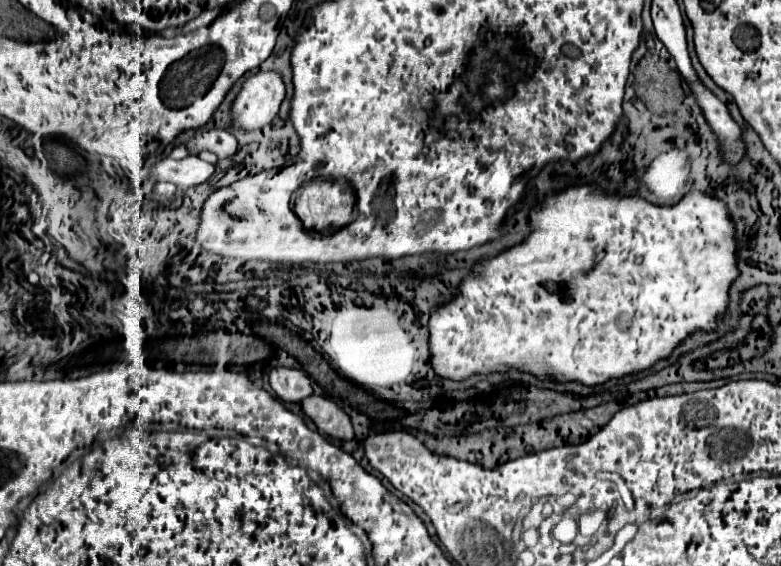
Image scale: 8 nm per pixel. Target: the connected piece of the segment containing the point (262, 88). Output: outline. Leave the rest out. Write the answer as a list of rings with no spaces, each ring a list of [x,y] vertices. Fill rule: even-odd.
[[[258,72],[250,76],[230,108],[230,126],[252,132],[272,122],[284,98],[284,82],[276,72]]]

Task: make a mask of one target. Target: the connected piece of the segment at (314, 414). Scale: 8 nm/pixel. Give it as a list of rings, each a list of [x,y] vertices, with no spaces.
[[[308,396],[300,402],[302,412],[314,422],[318,432],[336,440],[352,440],[354,428],[350,424],[350,416],[338,408],[330,398],[324,396]]]

